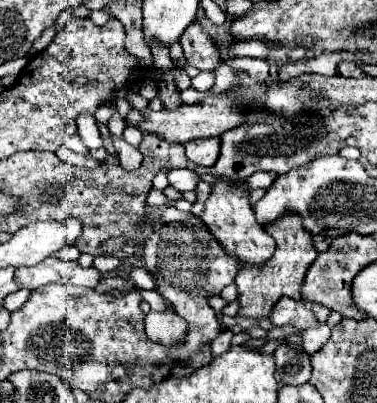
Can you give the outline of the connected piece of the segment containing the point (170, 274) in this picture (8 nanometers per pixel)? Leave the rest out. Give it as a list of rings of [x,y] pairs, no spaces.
[[[170,222],[156,230],[144,242],[144,262],[156,280],[158,294],[168,300],[176,314],[190,324],[186,344],[182,344],[178,350],[172,350],[172,358],[176,358],[176,362],[188,362],[188,358],[200,350],[204,342],[212,342],[222,332],[214,310],[208,306],[208,296],[220,294],[224,286],[234,282],[238,274],[238,262],[226,256],[210,230],[206,230],[202,224],[200,228],[194,228],[192,224],[186,228],[186,222]]]

